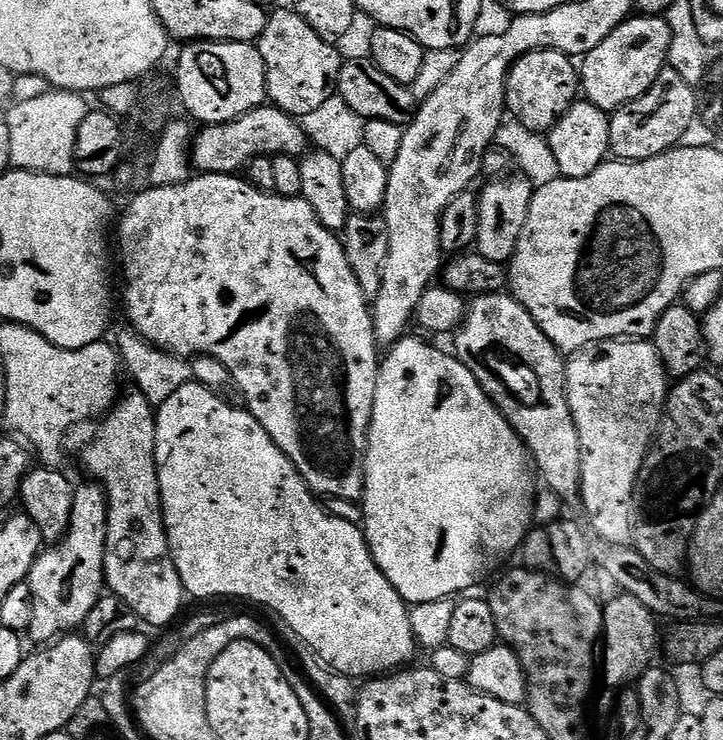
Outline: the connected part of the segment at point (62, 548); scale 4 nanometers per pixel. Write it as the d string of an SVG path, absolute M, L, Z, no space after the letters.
M87 483L76 488L72 521L63 540L41 551L26 581L34 598L34 618L27 635L44 640L40 642L55 642L65 634L75 633L106 588L104 545L108 539L108 498L99 484Z

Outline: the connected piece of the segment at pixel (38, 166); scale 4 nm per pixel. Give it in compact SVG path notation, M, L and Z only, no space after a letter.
M49 90L42 94L42 98L9 107L11 167L21 172L41 172L47 176L73 175L78 126L82 126L90 111L90 105L84 100L87 99L79 92Z

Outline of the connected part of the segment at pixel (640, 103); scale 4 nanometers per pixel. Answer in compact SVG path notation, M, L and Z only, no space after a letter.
M665 66L654 86L642 94L634 102L624 104L617 108L610 116L610 142L608 147L611 155L617 160L645 160L654 158L677 147L680 140L688 132L688 127L698 116L698 92L697 89L678 74L670 66Z

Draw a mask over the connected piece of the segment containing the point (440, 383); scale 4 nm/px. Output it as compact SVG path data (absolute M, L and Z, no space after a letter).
M408 334L408 335L405 335L405 337L404 337L404 339L402 339L402 340L400 340L400 341L399 341L399 342L398 342L398 343L396 343L396 344L393 344L393 345L391 345L391 347L389 347L389 348L388 348L388 349L387 349L387 352L386 352L386 355L385 355L385 356L384 356L384 357L383 357L383 360L382 360L382 363L381 363L381 365L380 365L380 377L379 377L379 378L378 378L378 386L377 386L377 387L376 387L376 393L375 393L375 394L374 394L374 410L373 410L373 411L372 411L372 424L371 424L371 426L370 426L370 427L368 427L368 451L367 451L367 452L365 452L365 454L364 454L364 494L363 494L363 497L362 497L362 505L363 505L363 504L364 504L364 520L363 520L363 519L362 519L362 527L363 527L363 530L364 530L364 537L365 537L365 538L366 538L366 542L367 542L367 543L368 543L368 549L369 549L369 550L370 550L370 554L371 554L371 555L372 555L372 557L373 557L373 558L374 558L374 562L375 562L375 563L376 563L376 565L377 565L377 566L378 566L378 570L382 570L382 574L386 574L386 578L387 578L387 579L388 579L388 581L389 581L389 582L390 582L390 586L394 586L394 590L398 590L398 594L399 594L399 595L400 595L400 597L401 597L401 598L403 598L403 599L404 599L404 602L405 602L405 604L407 604L407 605L409 605L409 606L411 606L411 605L413 605L413 604L421 604L421 603L422 603L422 602L438 602L438 601L439 601L439 600L446 600L446 599L449 599L449 598L456 598L456 597L459 597L459 596L460 596L460 595L461 595L461 594L464 594L464 593L467 593L467 592L468 592L468 591L469 591L469 590L472 590L472 589L468 589L468 590L467 590L467 588L472 588L472 587L474 587L474 586L475 586L475 584L476 584L476 583L478 583L478 582L479 582L479 580L484 580L484 579L486 579L486 578L487 578L487 576L488 576L488 575L490 575L490 574L491 574L491 572L492 572L492 571L494 571L494 570L495 570L495 568L496 568L496 567L498 567L498 566L499 566L499 564L500 564L500 563L502 563L502 562L503 562L503 560L508 560L508 559L510 559L510 558L511 558L511 556L512 556L512 555L514 555L514 554L515 554L515 552L516 552L516 555L517 555L517 553L519 553L519 552L520 552L520 551L521 551L521 548L522 548L522 545L523 545L523 542L524 542L524 539L526 539L526 538L527 538L527 536L528 536L528 533L529 533L529 531L530 531L530 529L531 529L531 528L532 528L532 527L533 527L533 524L534 524L534 517L535 517L535 515L536 515L536 498L537 498L537 495L538 495L538 469L537 469L537 467L536 467L536 465L535 465L535 463L534 463L534 461L533 461L533 459L532 459L532 455L531 455L531 453L529 453L529 452L528 452L528 447L527 447L527 446L526 446L526 445L524 445L524 442L523 442L523 440L522 440L522 438L521 438L521 437L520 437L520 435L518 435L518 433L517 433L517 432L516 432L516 431L515 431L515 430L514 430L514 429L512 429L512 427L511 427L511 426L510 426L510 422L506 422L506 418L505 418L505 417L504 417L504 415L503 415L503 414L501 414L501 413L500 413L500 412L499 412L499 411L498 411L498 409L497 409L497 408L496 408L496 407L495 407L495 406L494 406L494 402L493 402L493 401L492 401L492 400L491 400L491 398L490 398L490 397L489 397L489 396L488 396L488 395L487 395L487 394L486 394L486 390L482 390L482 386L481 386L481 385L480 385L480 383L479 383L479 382L478 382L478 378L474 378L474 374L470 374L470 370L469 370L469 369L468 369L468 367L466 367L466 365L464 365L464 363L462 363L462 361L460 361L460 360L458 360L458 359L456 359L456 357L455 357L455 355L453 355L453 353L452 353L452 352L451 352L451 351L448 351L448 352L443 352L443 350L442 350L442 349L440 349L440 348L435 348L435 346L434 346L434 345L432 345L432 344L427 344L427 342L426 342L426 341L424 341L424 340L415 340L415 338L414 338L414 337L412 337L412 334Z

